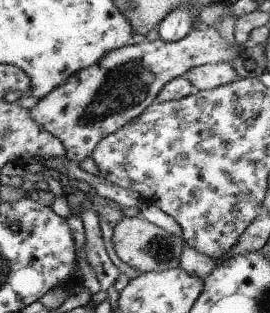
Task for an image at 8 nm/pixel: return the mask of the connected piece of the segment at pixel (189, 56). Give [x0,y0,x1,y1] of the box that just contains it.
[28,26,239,164]

